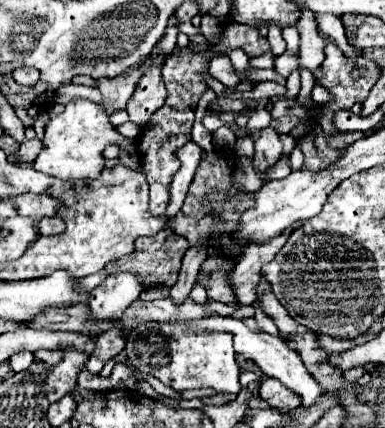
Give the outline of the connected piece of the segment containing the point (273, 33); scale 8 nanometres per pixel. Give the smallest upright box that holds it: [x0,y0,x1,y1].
[267,25,286,57]

